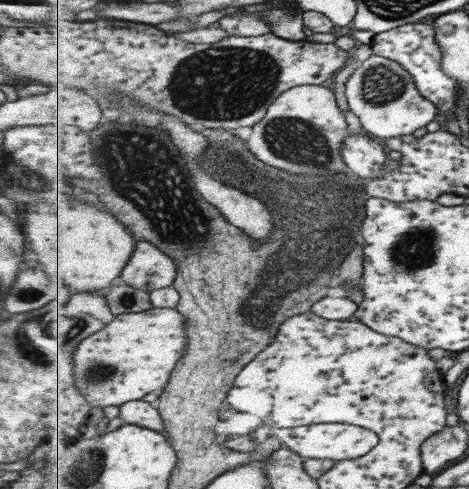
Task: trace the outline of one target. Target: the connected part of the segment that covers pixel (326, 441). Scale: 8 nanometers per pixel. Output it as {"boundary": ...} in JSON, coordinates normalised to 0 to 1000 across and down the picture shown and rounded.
{"boundary":[[[680,865],[593,877],[586,879],[586,892],[603,904],[606,912],[635,924],[638,930],[650,937],[706,939],[719,945],[740,945],[748,939],[778,933],[795,922],[810,902],[806,885],[795,883],[791,877],[744,865]]]}

